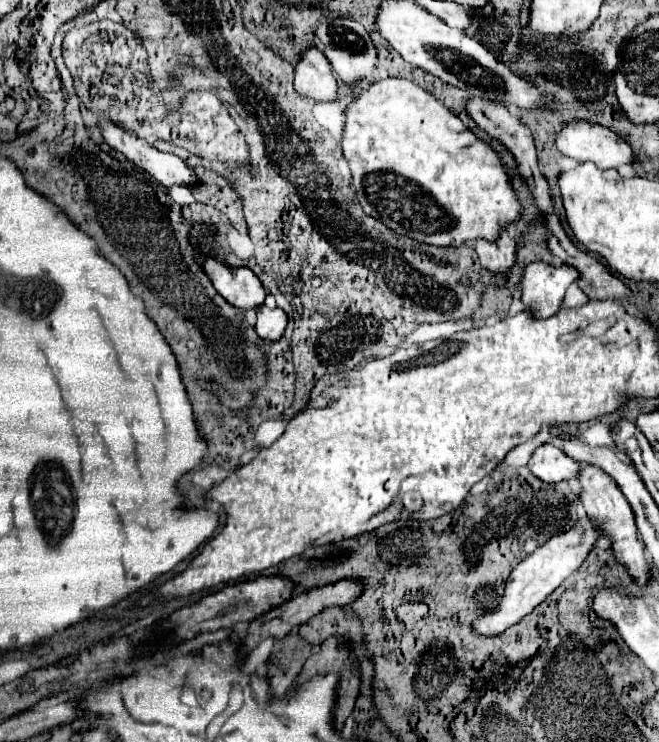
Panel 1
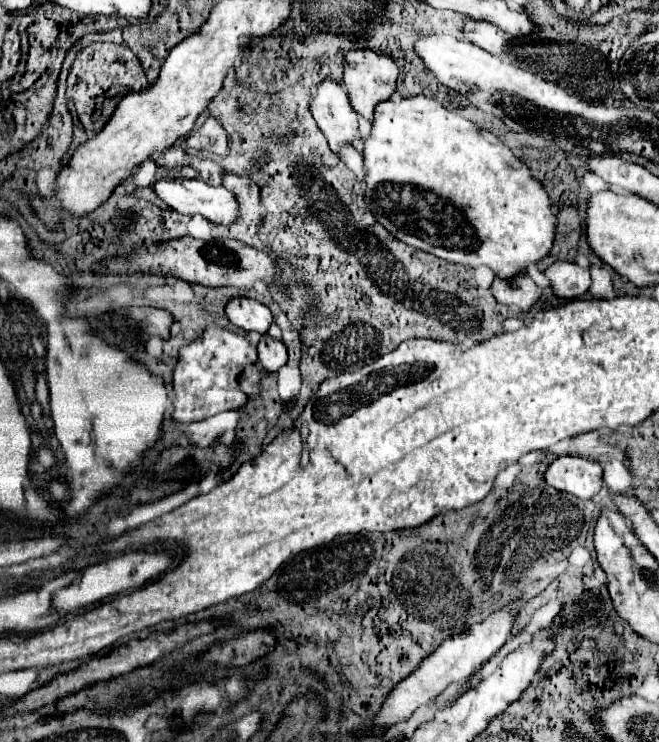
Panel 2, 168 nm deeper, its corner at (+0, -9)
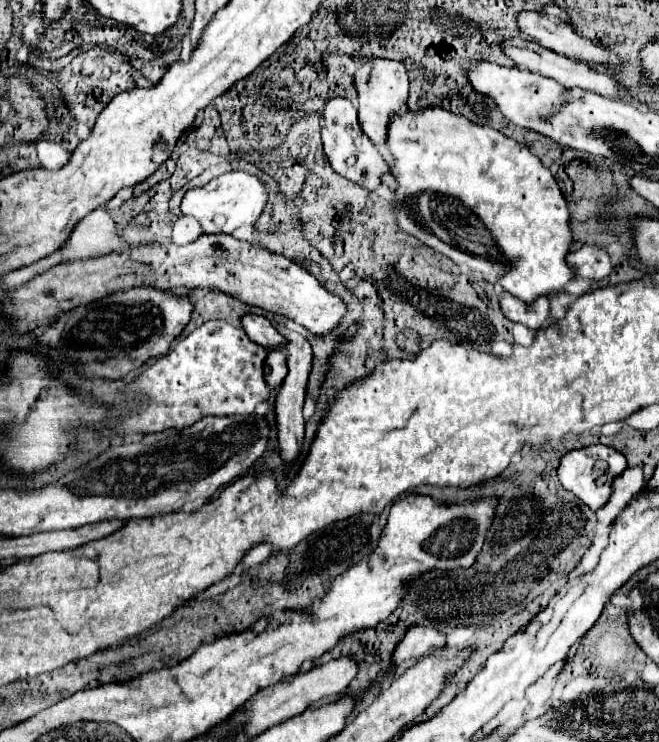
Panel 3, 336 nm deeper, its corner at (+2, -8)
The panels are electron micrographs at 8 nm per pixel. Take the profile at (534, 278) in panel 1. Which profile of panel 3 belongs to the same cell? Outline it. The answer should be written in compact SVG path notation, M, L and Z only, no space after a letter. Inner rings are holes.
M584 245L578 251L572 251L568 255L568 263L576 269L576 277L588 277L594 281L608 277L614 269L606 249L596 245Z

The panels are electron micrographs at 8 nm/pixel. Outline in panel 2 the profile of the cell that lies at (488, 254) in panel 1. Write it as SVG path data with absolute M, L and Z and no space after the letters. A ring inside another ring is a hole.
M516 274L514 278L496 276L490 292L498 302L510 306L512 312L530 312L542 294L528 274Z

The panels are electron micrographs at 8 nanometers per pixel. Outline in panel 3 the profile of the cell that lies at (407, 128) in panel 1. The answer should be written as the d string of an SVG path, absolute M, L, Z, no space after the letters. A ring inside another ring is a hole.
M432 107L432 109L424 109L424 111L416 111L416 113L398 113L396 117L392 117L390 121L390 133L388 133L388 149L394 155L396 163L392 167L392 173L396 175L400 189L398 189L398 209L394 211L400 229L404 229L406 233L412 233L416 239L420 239L422 243L430 245L432 249L436 249L438 253L450 257L456 265L464 265L470 271L480 273L486 281L490 283L498 283L500 287L504 287L504 291L508 291L510 295L522 299L524 303L534 303L538 297L542 295L556 295L560 291L564 291L566 283L574 279L576 271L568 265L566 255L570 253L572 247L572 231L570 231L570 211L568 211L568 203L566 197L562 195L556 177L550 173L550 169L534 155L530 153L528 147L518 145L514 139L502 135L500 131L492 129L492 127L484 127L484 125L474 125L472 121L468 121L466 117L454 115L446 109L440 107Z

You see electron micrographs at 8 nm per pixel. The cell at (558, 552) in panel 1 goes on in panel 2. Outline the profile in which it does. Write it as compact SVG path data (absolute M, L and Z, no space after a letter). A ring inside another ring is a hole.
M516 600L508 602L504 608L500 608L498 612L490 614L486 620L468 626L466 630L450 636L448 640L444 640L428 658L424 658L424 662L410 674L410 678L402 680L386 698L378 718L376 718L376 726L392 726L398 724L402 720L408 720L410 714L422 706L428 704L432 698L436 698L448 684L464 680L466 676L470 676L474 672L474 668L484 662L490 654L494 654L508 638L508 634L512 632L512 626L516 622L516 612L520 610L520 604Z

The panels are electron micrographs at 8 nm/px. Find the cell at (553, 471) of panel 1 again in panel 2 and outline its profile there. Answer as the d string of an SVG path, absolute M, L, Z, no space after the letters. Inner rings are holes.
M560 456L552 460L544 472L544 480L548 486L560 492L568 492L586 500L600 492L602 468L596 462L578 456Z

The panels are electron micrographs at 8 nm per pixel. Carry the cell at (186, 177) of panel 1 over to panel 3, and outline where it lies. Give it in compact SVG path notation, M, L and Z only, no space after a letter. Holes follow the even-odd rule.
M232 171L222 177L212 179L206 187L190 189L182 199L182 213L198 219L204 233L234 233L238 227L252 225L260 217L268 201L266 183L246 171Z

